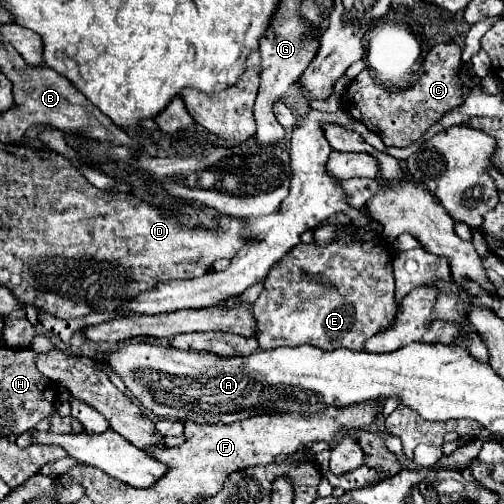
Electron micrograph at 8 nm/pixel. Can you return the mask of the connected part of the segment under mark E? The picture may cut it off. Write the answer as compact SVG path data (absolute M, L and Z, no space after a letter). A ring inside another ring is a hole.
M339 233L337 241L319 247L315 243L299 243L293 247L283 261L279 261L265 279L265 291L261 291L259 299L253 303L253 317L257 321L257 333L261 349L275 347L297 347L297 345L313 345L323 351L335 349L351 349L361 351L363 343L375 333L387 329L395 319L395 281L391 269L391 253L381 239L371 239L365 243L353 241L349 235ZM309 275L329 279L333 289L325 289Z

